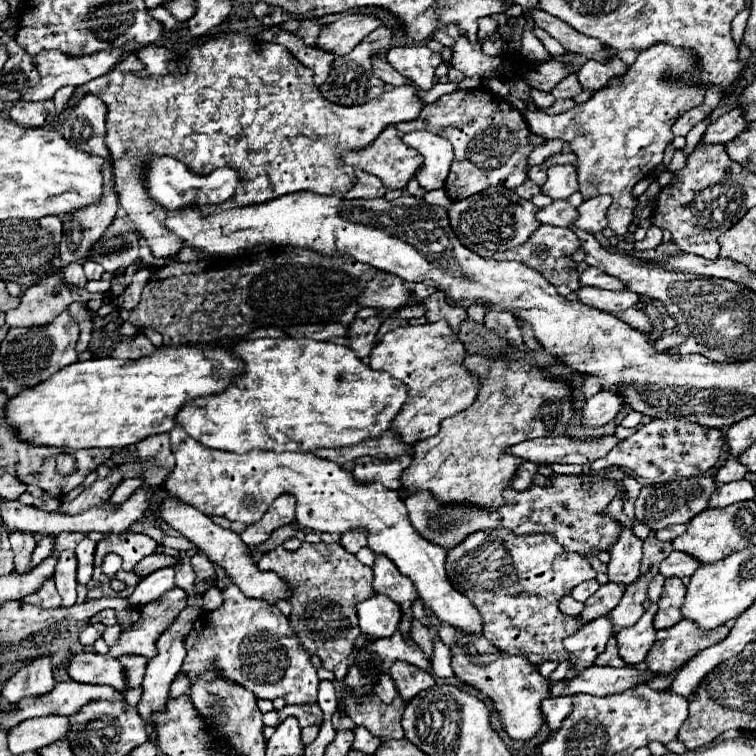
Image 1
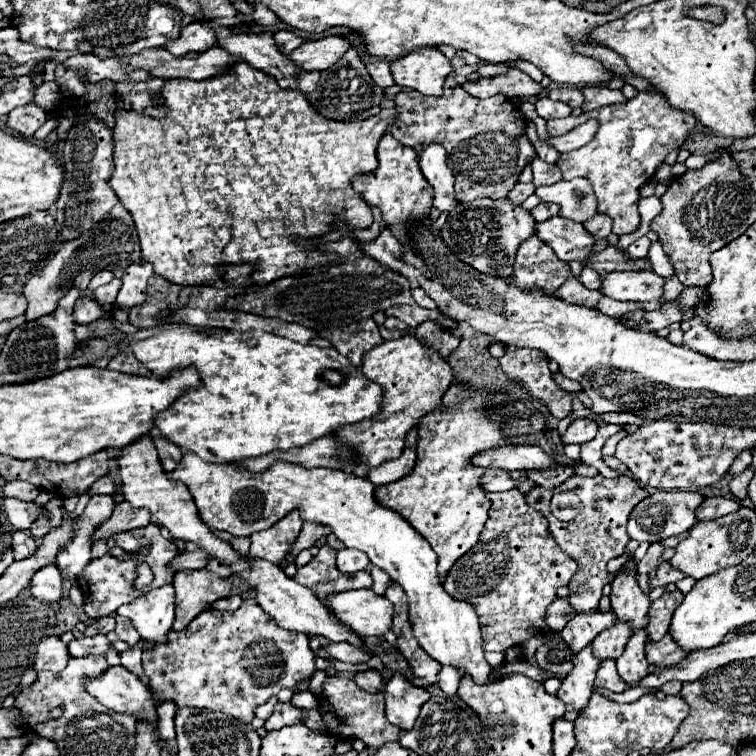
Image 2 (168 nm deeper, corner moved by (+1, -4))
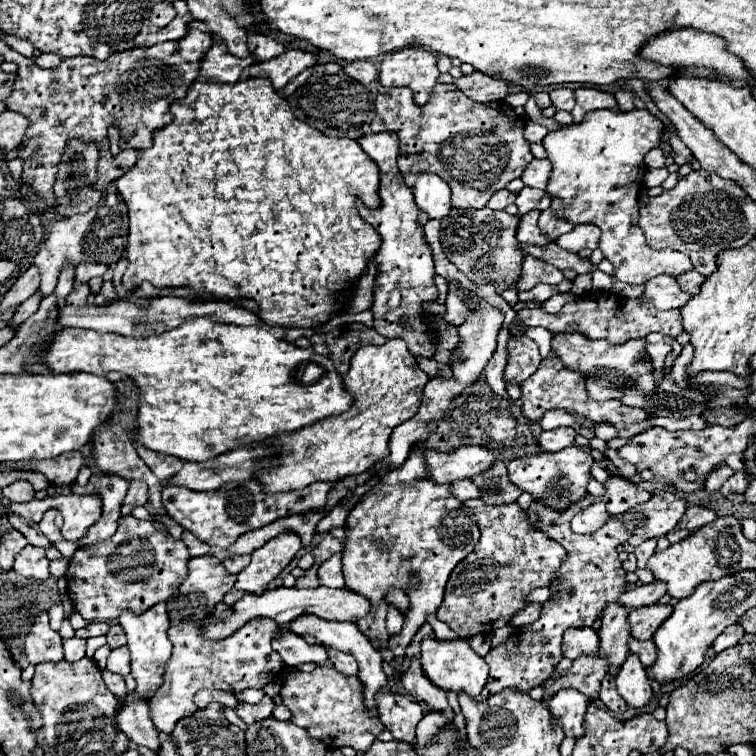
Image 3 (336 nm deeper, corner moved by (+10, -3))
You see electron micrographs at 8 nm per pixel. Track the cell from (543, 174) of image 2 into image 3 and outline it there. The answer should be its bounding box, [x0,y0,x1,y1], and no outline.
[522,159,552,189]

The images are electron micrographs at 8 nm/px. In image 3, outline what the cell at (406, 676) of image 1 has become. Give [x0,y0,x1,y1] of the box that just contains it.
[376,691,422,743]

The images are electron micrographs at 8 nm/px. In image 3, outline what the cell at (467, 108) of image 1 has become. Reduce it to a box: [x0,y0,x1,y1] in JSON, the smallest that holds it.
[372,85,534,209]

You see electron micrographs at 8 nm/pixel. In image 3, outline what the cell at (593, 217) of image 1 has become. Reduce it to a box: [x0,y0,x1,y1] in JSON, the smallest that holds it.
[556,225,600,253]

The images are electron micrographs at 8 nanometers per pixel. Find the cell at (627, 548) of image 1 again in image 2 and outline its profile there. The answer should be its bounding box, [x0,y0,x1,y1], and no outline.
[611,558,649,630]

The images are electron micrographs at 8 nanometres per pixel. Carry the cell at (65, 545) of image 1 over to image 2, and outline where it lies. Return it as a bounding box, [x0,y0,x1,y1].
[91,502,151,540]

